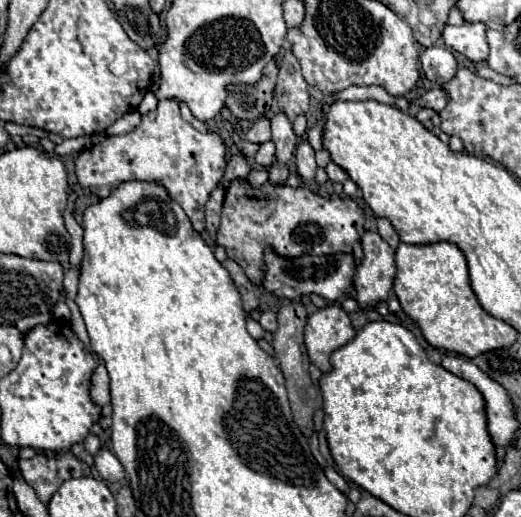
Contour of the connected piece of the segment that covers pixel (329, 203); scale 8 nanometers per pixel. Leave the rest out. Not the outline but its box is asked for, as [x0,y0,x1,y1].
[216,181,364,285]

